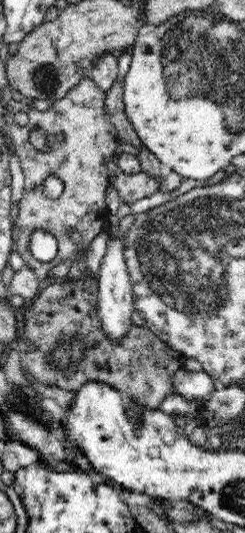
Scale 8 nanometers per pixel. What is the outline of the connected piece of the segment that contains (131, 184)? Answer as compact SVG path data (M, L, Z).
M122 171L115 177L114 186L117 189L119 198L133 206L136 200L151 196L151 194L159 191L163 182L164 179L159 181L157 177L143 171L135 174L127 174Z

